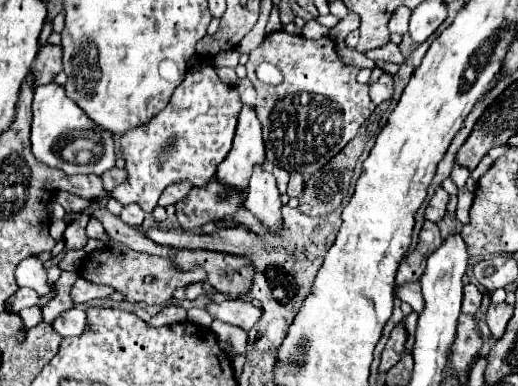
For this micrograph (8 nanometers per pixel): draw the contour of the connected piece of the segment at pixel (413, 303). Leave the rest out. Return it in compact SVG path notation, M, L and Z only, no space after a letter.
M408 283L402 287L396 287L396 295L406 301L416 313L420 313L420 309L424 309L424 299L420 293L420 283Z

